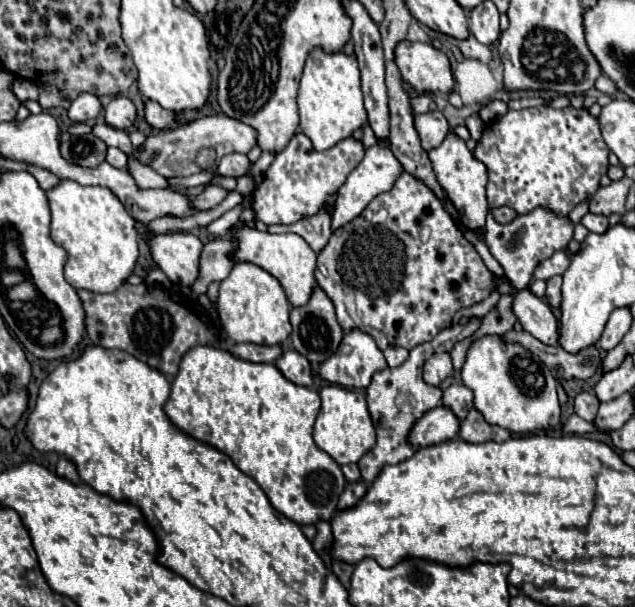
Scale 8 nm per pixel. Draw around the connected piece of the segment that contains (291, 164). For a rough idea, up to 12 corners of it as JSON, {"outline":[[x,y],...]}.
{"outline":[[296,134],[252,194],[268,224],[332,210],[362,140],[318,152]]}

